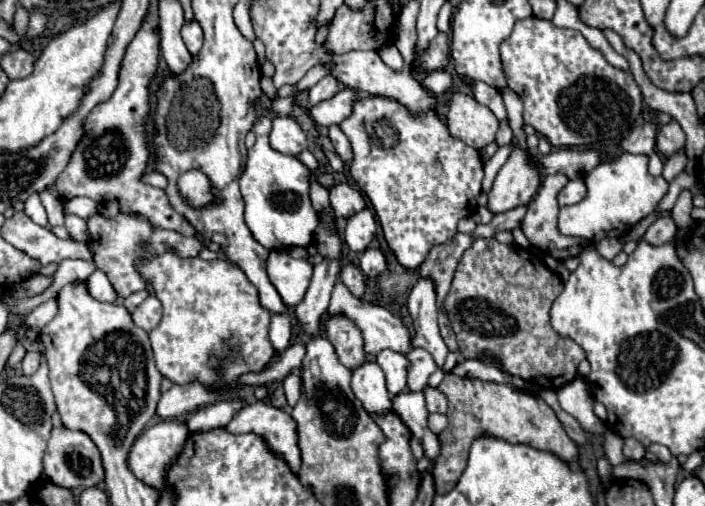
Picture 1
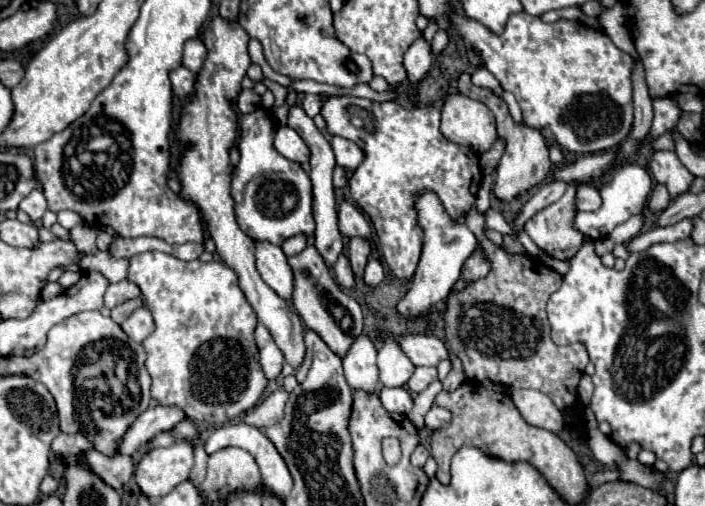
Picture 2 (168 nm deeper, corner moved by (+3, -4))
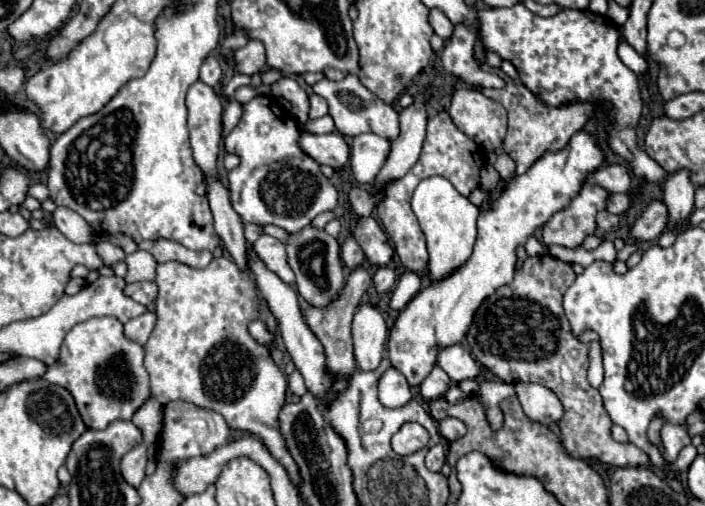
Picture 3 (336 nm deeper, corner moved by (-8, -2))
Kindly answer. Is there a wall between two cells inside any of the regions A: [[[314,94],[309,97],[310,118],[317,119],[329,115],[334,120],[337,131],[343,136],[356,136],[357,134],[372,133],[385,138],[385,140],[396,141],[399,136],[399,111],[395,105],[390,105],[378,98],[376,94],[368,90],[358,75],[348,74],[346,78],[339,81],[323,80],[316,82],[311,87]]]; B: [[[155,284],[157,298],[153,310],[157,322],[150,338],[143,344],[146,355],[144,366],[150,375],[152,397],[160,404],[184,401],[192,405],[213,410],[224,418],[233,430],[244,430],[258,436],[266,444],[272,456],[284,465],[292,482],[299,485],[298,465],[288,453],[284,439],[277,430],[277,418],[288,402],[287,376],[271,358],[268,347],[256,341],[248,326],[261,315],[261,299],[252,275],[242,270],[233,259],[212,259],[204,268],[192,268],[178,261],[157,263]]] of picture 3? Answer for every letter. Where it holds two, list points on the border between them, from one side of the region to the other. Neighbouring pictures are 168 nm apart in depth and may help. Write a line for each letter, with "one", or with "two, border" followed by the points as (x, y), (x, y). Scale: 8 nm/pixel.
A: two, border (314, 93), (317, 93), (325, 100), (329, 114)
B: one

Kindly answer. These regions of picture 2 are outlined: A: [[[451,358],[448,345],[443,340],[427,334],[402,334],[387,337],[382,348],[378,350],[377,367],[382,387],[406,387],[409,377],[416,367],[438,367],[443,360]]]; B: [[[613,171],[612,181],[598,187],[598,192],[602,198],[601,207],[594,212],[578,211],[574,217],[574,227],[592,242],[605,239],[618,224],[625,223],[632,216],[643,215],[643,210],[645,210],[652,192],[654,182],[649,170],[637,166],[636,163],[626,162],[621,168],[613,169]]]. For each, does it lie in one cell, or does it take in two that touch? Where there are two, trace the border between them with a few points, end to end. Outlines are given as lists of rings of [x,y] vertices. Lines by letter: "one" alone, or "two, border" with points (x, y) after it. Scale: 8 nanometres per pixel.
A: two, border (396, 337), (402, 351), (416, 366)
B: one

